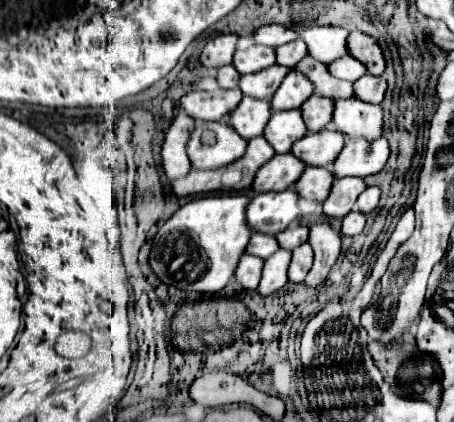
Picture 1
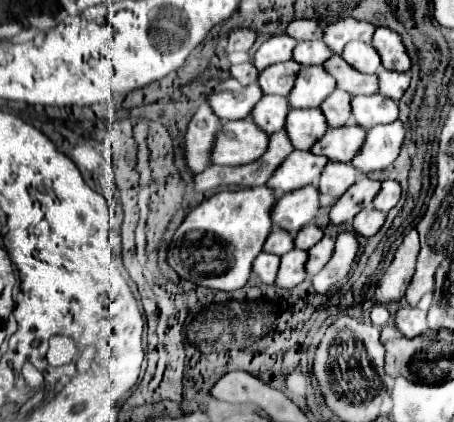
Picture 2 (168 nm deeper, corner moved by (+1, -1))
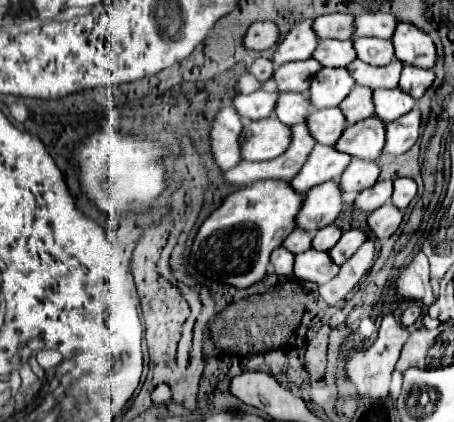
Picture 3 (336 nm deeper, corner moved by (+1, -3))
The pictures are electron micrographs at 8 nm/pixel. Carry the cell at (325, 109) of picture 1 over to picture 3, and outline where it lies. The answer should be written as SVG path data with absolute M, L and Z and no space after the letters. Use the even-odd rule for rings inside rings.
M356 86L348 96L346 100L340 104L348 124L354 124L358 120L364 120L364 118L370 118L374 114L374 100L372 100L372 94L374 90L366 88L366 86Z

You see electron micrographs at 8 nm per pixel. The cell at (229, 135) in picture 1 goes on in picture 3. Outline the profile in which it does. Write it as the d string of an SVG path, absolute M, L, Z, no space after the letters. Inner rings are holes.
M270 116L256 122L248 122L248 130L244 130L242 156L250 162L272 160L286 152L288 146L290 126L282 124L276 116Z

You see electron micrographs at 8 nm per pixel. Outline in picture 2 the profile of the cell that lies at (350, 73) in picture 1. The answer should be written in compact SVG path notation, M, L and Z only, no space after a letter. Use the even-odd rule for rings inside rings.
M350 42L344 48L342 58L346 58L354 70L362 70L362 74L374 74L380 68L380 56L370 44L364 42Z

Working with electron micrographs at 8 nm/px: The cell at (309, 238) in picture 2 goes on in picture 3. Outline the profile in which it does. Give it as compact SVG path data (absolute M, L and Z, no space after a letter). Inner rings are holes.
M330 224L326 228L322 228L316 236L314 236L314 248L316 250L330 250L342 236L342 228L336 224Z

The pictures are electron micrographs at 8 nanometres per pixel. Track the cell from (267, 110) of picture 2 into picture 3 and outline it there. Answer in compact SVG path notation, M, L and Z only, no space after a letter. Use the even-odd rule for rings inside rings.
M298 92L280 94L278 106L274 110L274 114L288 126L300 124L302 120L306 120L306 116L310 116L310 112L312 112L312 104L308 94L298 94Z

